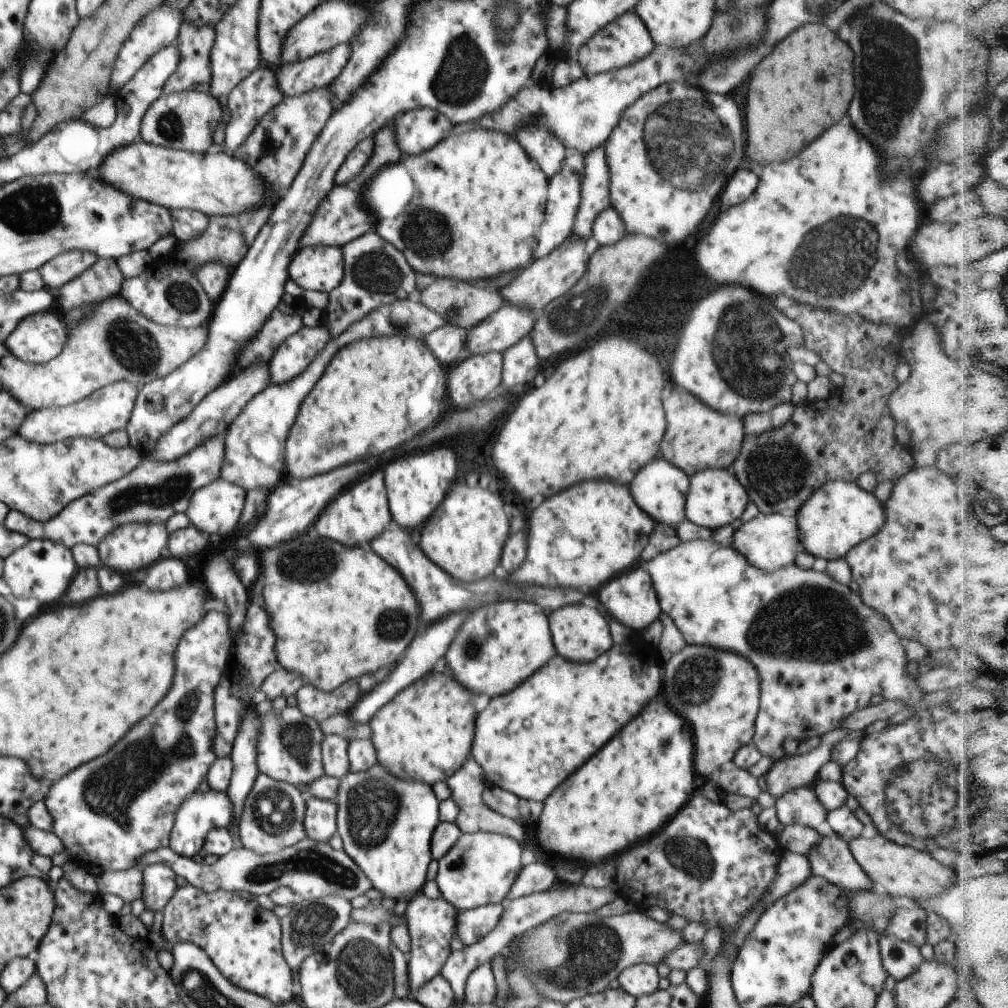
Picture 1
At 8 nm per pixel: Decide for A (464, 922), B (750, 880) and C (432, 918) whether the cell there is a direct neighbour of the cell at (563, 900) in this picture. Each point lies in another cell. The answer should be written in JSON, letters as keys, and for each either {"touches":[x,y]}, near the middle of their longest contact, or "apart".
{"A":{"touches":[491,929]},"B":{"touches":[617,887]},"C":{"touches":[445,961]}}

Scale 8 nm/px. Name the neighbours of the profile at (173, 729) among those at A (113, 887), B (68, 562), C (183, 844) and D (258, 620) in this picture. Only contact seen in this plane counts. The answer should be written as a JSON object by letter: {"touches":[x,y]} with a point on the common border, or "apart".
{"A":{"touches":[114,870]},"B":"apart","C":{"touches":[176,814]},"D":{"touches":[214,693]}}

